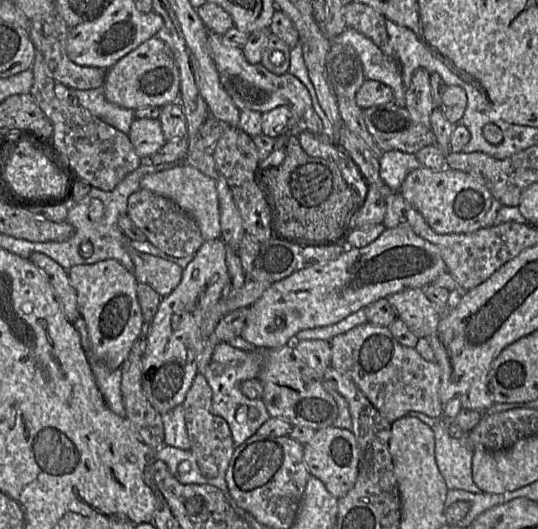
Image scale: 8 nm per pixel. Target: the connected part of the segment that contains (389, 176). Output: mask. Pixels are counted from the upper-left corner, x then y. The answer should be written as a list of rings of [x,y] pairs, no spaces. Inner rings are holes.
[[[399,150],[381,152],[379,165],[381,179],[392,191],[397,192],[406,176],[421,166],[415,154]]]

